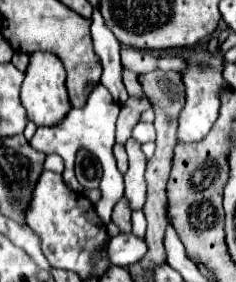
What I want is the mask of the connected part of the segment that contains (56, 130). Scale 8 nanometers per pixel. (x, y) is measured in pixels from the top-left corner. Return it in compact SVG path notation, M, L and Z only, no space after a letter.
M96 83L92 93L88 95L88 101L84 107L80 109L70 109L68 115L62 119L62 123L58 125L52 125L52 127L38 127L36 135L30 139L30 145L46 155L50 153L56 153L64 159L64 183L72 189L72 191L80 192L82 187L78 181L76 181L76 175L74 175L74 157L76 157L76 151L80 147L92 151L102 167L104 167L104 173L106 177L102 177L99 189L102 194L101 200L98 202L98 206L95 206L95 210L102 219L102 222L107 225L111 221L112 209L114 205L122 199L122 173L118 171L116 167L116 159L112 155L112 147L114 147L114 127L116 127L116 119L118 119L118 113L120 113L120 107L118 103L112 99L110 91L102 85L102 83Z

